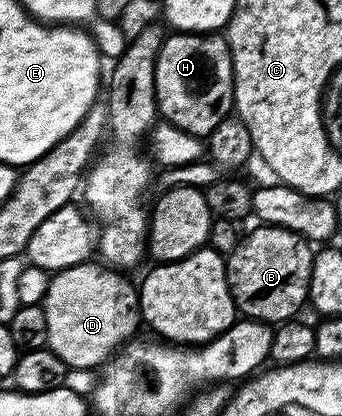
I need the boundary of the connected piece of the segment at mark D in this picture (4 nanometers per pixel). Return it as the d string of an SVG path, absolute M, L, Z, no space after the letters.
M76 263L50 275L44 306L46 309L46 342L48 351L61 359L67 368L94 367L105 364L125 344L135 338L136 332L126 327L136 319L136 291L130 288L123 272L110 267Z

